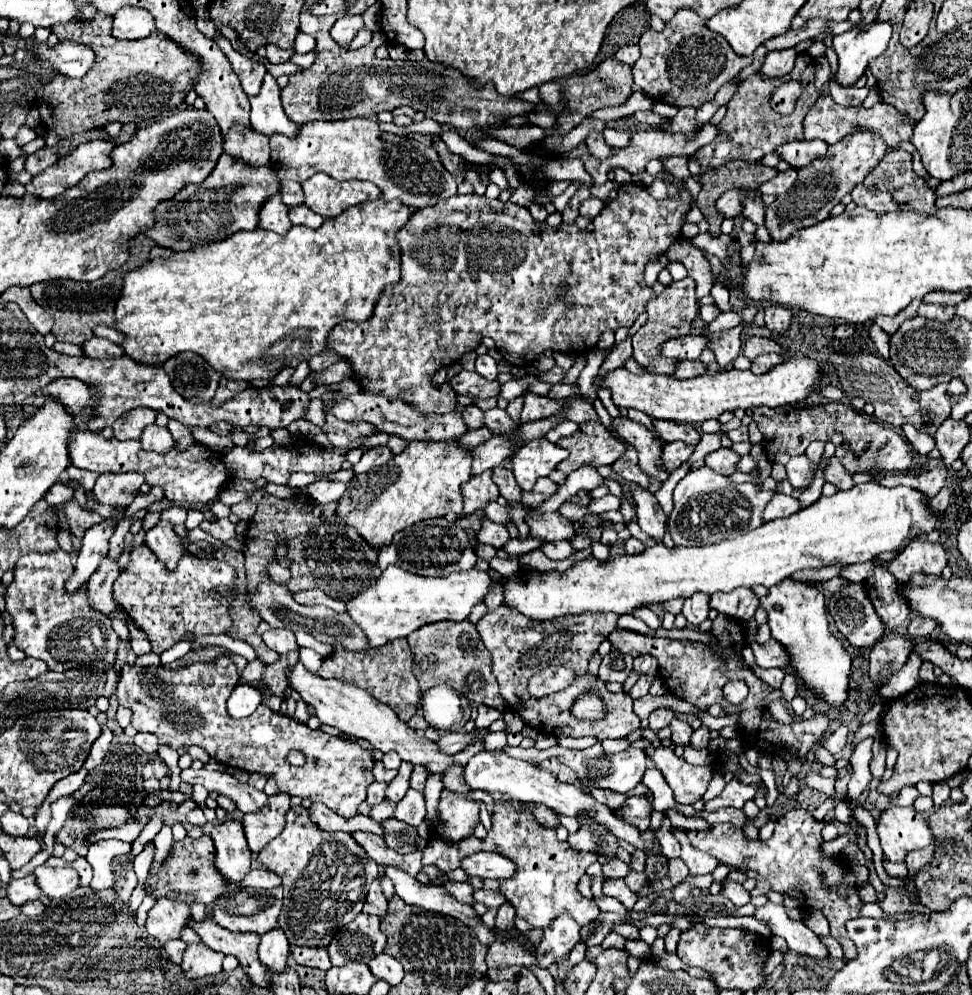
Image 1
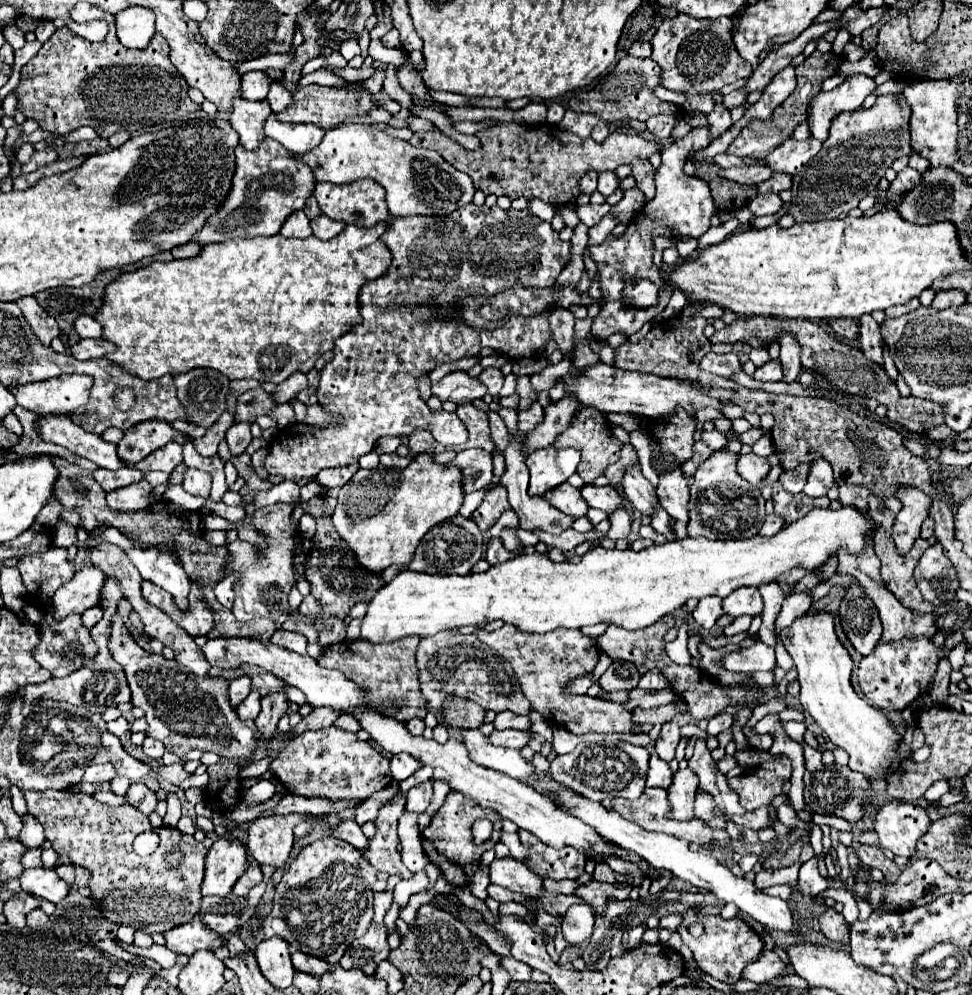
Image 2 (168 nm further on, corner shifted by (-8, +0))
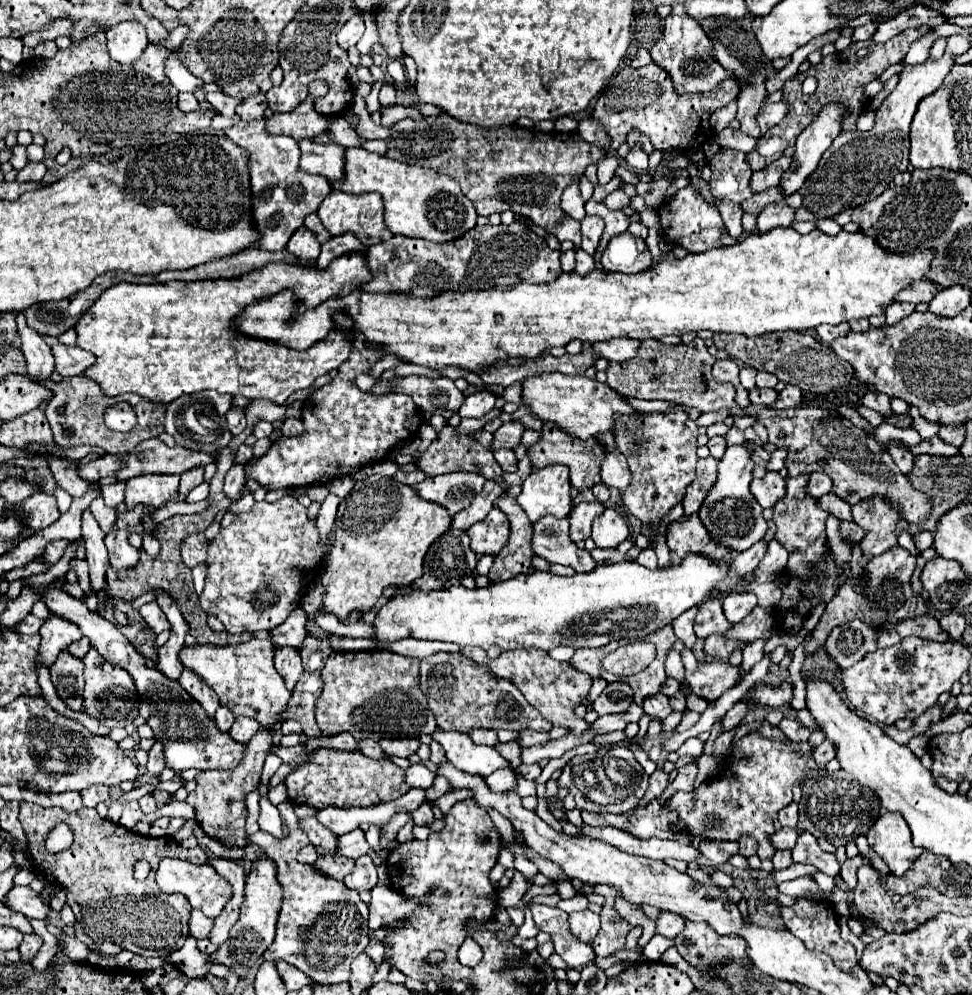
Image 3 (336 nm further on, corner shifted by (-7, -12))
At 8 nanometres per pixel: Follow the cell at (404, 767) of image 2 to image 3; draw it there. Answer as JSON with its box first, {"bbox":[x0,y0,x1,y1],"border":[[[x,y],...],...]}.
{"bbox":[404,764,434,788],"border":[[[412,764],[404,770],[404,776],[406,776],[406,784],[410,788],[430,788],[432,786],[432,780],[434,780],[434,774],[424,766],[424,764]]]}

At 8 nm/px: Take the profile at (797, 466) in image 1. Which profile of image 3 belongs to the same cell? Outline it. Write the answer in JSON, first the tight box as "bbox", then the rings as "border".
{"bbox":[818,492,852,520],"border":[[[828,492],[822,498],[818,498],[818,506],[830,514],[834,514],[838,520],[852,520],[852,510],[850,506],[846,506],[846,502],[842,502],[842,498],[838,498],[836,494]]]}

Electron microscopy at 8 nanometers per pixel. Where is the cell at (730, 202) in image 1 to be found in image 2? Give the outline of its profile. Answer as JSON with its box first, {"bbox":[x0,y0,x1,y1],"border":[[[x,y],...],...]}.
{"bbox":[749,192,783,216],"border":[[[767,192],[767,194],[757,194],[757,196],[749,202],[749,208],[751,208],[753,216],[775,214],[781,206],[783,206],[783,200],[779,198],[779,194],[773,194],[773,192]]]}

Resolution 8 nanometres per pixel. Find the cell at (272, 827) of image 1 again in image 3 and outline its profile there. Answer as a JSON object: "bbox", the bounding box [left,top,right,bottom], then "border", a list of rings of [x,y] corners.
{"bbox":[212,854,282,978],"border":[[[262,854],[252,862],[252,870],[246,878],[246,898],[242,902],[240,920],[230,930],[230,938],[220,946],[216,954],[212,954],[212,958],[218,958],[218,964],[228,964],[240,978],[246,978],[250,968],[274,940],[280,900],[282,900],[282,884],[278,880],[278,866],[272,858]]]}

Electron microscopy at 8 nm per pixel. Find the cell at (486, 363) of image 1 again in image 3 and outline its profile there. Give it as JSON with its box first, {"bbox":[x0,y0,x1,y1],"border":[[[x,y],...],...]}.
{"bbox":[458,390,496,418],"border":[[[482,390],[482,392],[476,392],[476,394],[470,394],[466,398],[466,402],[462,404],[462,408],[458,410],[458,414],[462,418],[482,418],[484,414],[488,414],[496,404],[496,396],[488,390]]]}

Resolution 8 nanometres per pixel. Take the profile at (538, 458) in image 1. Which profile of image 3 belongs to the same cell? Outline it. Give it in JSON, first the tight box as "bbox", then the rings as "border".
{"bbox":[518,464,572,522],"border":[[[552,464],[540,470],[534,470],[522,484],[522,492],[518,494],[518,504],[530,518],[536,522],[544,514],[552,514],[556,518],[566,518],[572,506],[570,498],[570,474],[562,464]]]}

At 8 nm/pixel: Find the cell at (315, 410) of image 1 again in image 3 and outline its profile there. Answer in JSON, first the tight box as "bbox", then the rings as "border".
{"bbox":[242,400,286,436],"border":[[[252,400],[252,404],[248,406],[248,428],[242,432],[242,436],[250,436],[252,434],[252,424],[256,424],[258,420],[268,420],[268,422],[280,422],[284,420],[286,414],[286,404],[274,404],[270,400]]]}

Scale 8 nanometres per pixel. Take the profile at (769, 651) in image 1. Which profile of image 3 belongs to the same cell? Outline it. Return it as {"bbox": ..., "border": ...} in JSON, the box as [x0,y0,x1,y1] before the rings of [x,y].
{"bbox":[682,648,742,700],"border":[[[690,648],[682,652],[682,662],[686,668],[686,682],[692,686],[692,692],[706,700],[716,700],[742,678],[742,666],[732,666],[722,660],[698,664]]]}

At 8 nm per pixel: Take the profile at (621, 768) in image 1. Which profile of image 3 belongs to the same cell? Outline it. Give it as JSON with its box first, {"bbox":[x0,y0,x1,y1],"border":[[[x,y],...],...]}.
{"bbox":[558,746,648,814],"border":[[[616,746],[612,750],[574,756],[562,768],[562,776],[558,778],[558,788],[568,788],[568,792],[574,796],[578,810],[586,810],[594,814],[606,814],[606,812],[626,814],[632,808],[636,808],[640,798],[644,796],[648,788],[648,776],[644,774],[642,766],[636,762],[632,750]]]}

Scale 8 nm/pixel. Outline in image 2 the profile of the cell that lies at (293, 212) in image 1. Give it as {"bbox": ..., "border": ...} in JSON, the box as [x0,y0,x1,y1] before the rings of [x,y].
{"bbox":[311,216,345,240],"border":[[[321,216],[311,220],[311,228],[319,240],[329,240],[329,238],[335,238],[345,228],[345,222],[335,222],[327,216]]]}

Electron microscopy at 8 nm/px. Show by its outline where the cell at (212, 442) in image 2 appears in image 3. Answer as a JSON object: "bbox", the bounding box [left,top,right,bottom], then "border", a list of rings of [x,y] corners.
{"bbox":[178,466,204,500],"border":[[[204,466],[200,468],[194,468],[194,470],[188,470],[184,474],[180,474],[180,488],[178,488],[178,494],[180,494],[180,500],[186,498],[186,494],[198,486],[200,482],[204,480]]]}

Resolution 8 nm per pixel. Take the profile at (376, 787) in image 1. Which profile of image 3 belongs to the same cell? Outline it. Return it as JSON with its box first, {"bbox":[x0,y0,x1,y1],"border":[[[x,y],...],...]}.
{"bbox":[334,828,370,858],"border":[[[356,828],[356,830],[338,838],[338,850],[334,854],[348,856],[348,858],[358,858],[358,856],[368,854],[368,852],[370,852],[370,846],[364,838],[364,830]]]}

